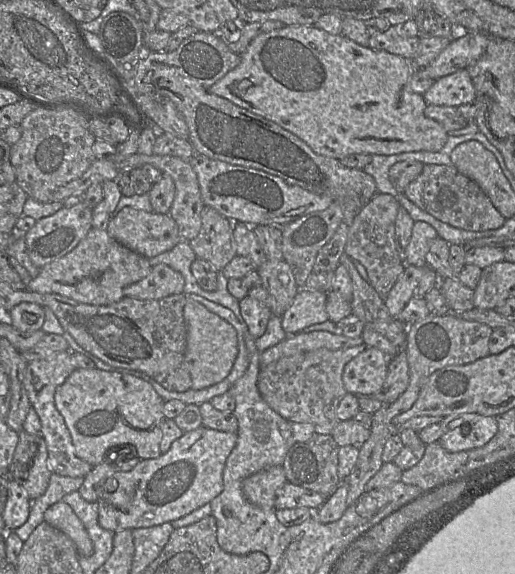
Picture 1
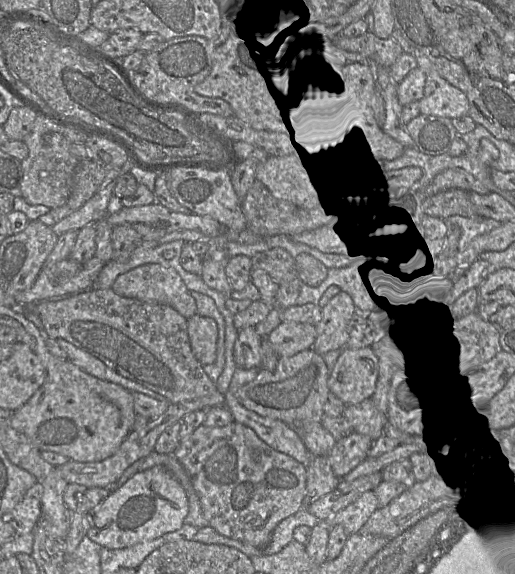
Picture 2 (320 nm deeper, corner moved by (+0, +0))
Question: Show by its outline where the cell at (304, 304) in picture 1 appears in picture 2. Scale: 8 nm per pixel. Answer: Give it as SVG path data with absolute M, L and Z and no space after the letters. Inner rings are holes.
M282 322L267 336L279 357L293 356L313 348L316 338L315 325L296 322Z

